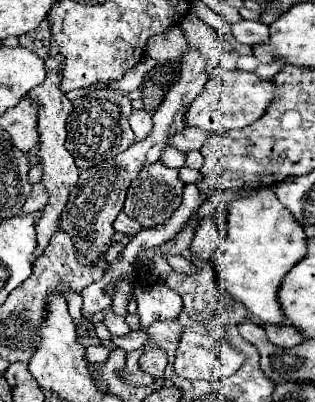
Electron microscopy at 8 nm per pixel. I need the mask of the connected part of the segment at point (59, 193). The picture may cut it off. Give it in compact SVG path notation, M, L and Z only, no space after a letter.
M61 54L47 57L44 60L46 69L46 79L42 85L34 87L28 97L34 99L40 107L38 107L38 129L40 129L40 155L42 155L42 165L44 165L44 175L42 175L42 181L50 193L50 199L48 199L48 205L44 207L42 211L42 217L40 221L36 223L36 233L38 233L38 241L40 241L40 249L36 249L36 257L42 255L44 247L48 245L48 239L52 235L52 231L56 231L56 223L58 223L58 217L60 213L64 211L66 207L66 201L68 201L68 195L72 191L72 187L76 185L78 181L78 175L80 175L80 169L76 167L76 161L74 157L68 153L66 149L66 117L72 113L74 105L72 101L66 99L66 95L60 91L60 81L62 81L62 70L64 67L65 58Z

